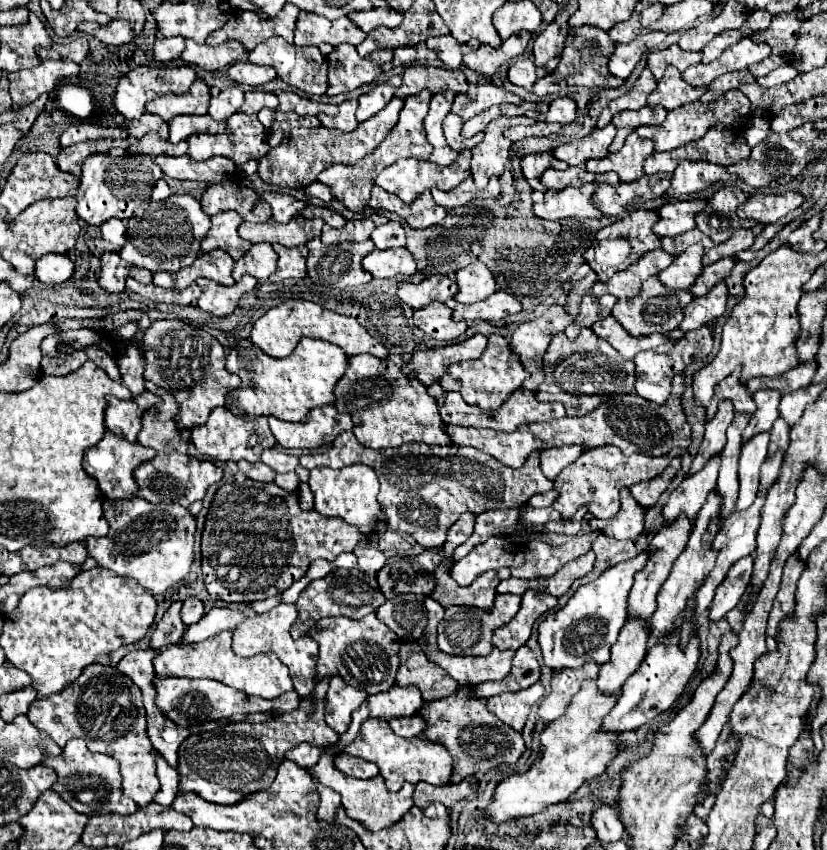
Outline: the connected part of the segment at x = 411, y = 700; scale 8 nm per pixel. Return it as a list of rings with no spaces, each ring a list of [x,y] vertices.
[[[393,686],[387,692],[369,696],[359,706],[359,710],[353,712],[353,722],[351,722],[349,730],[345,734],[341,734],[341,742],[335,744],[335,748],[329,748],[329,750],[339,752],[339,748],[347,746],[353,740],[353,736],[359,732],[361,722],[367,720],[367,718],[389,718],[391,720],[391,718],[413,716],[421,706],[423,706],[423,698],[421,698],[419,688],[411,688],[411,686],[407,686],[407,688]]]

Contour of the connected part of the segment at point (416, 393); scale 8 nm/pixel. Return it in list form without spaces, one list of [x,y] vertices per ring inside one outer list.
[[[359,354],[359,356],[351,356],[349,358],[349,370],[345,372],[343,380],[339,380],[339,386],[335,386],[335,396],[337,402],[335,406],[339,408],[339,412],[345,412],[349,408],[359,410],[363,414],[363,418],[353,418],[353,432],[357,436],[357,440],[367,446],[367,448],[389,448],[389,446],[399,446],[399,444],[407,444],[407,442],[425,442],[425,444],[451,444],[451,440],[447,440],[447,434],[443,432],[443,422],[439,416],[439,408],[435,398],[431,398],[427,394],[427,388],[417,380],[411,378],[407,374],[401,372],[399,364],[391,362],[391,360],[379,360],[371,354]]]

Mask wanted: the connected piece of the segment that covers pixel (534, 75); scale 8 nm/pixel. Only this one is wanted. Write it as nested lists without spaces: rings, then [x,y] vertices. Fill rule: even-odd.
[[[556,56],[551,59],[545,68],[539,68],[535,66],[531,60],[515,60],[511,66],[509,66],[509,82],[515,84],[515,86],[523,86],[525,90],[531,90],[535,80],[555,71],[555,68],[559,65],[561,58]]]

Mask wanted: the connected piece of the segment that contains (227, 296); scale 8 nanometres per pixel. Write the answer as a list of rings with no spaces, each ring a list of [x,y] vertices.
[[[243,276],[243,280],[239,280],[235,286],[219,286],[207,278],[199,278],[197,286],[201,288],[201,298],[197,302],[197,306],[217,318],[229,316],[233,314],[233,310],[237,308],[239,298],[245,292],[251,292],[257,286],[257,278],[253,276]]]

